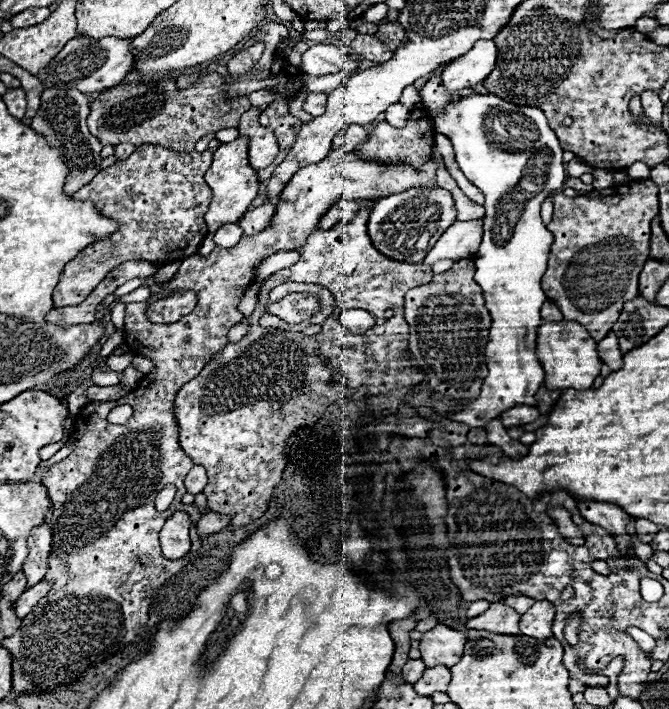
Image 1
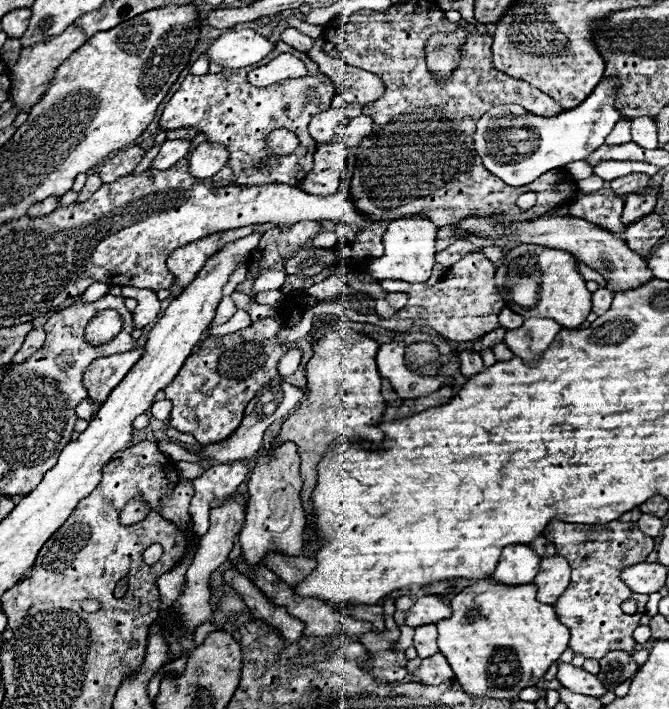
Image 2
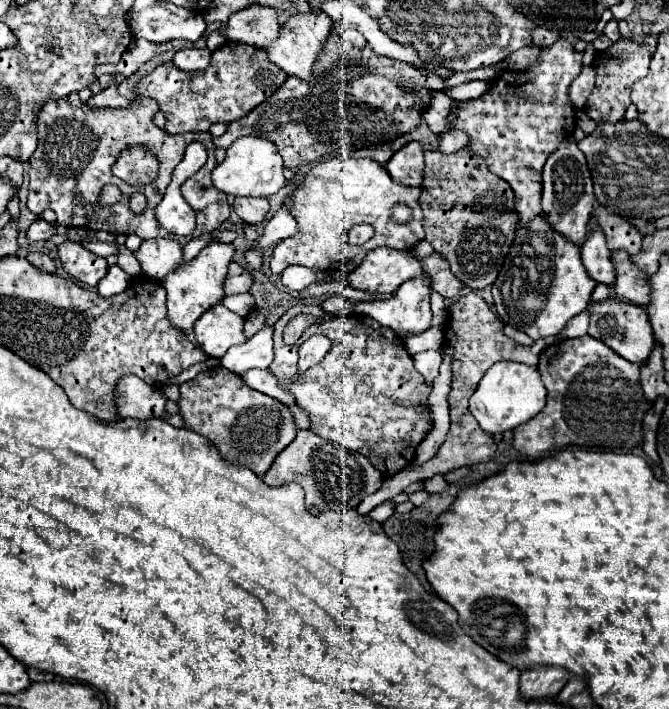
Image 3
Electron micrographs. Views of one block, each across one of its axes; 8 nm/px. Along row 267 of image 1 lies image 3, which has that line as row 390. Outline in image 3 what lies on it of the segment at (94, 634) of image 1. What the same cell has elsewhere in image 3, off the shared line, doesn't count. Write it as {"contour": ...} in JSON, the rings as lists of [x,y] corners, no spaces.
{"contour":[[[222,366],[210,368],[198,374],[194,380],[180,384],[178,404],[180,416],[184,418],[184,426],[188,430],[200,432],[204,438],[216,444],[220,454],[230,464],[248,466],[258,476],[264,476],[274,458],[294,440],[298,432],[288,406],[276,398],[252,390],[238,374]]]}

